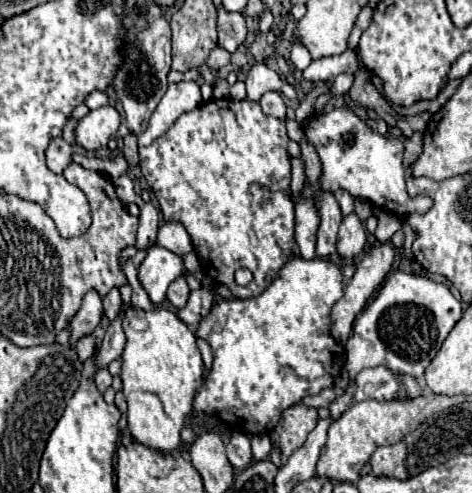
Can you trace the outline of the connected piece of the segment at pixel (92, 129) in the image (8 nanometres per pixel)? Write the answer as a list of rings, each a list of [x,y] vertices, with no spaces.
[[[105,105],[99,109],[91,109],[85,117],[77,121],[75,141],[87,151],[99,151],[101,147],[107,147],[111,137],[115,137],[119,123],[121,117],[115,107]]]

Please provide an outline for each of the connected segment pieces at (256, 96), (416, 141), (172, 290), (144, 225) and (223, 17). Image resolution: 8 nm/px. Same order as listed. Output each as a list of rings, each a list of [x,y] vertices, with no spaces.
[[[257,63],[249,69],[245,77],[245,85],[247,85],[247,99],[251,101],[259,101],[265,91],[279,91],[279,93],[287,91],[285,81],[263,63]]]
[[[416,132],[405,143],[403,165],[405,167],[411,167],[417,161],[417,157],[421,155],[421,151],[423,151],[423,134]]]
[[[181,275],[181,277],[175,279],[175,283],[171,283],[171,287],[167,289],[167,299],[169,299],[169,303],[171,303],[175,309],[179,309],[179,307],[183,307],[183,305],[187,303],[189,291],[191,291],[191,289],[189,289],[185,277]]]
[[[145,203],[139,213],[139,231],[137,231],[137,247],[145,249],[151,247],[157,239],[157,229],[159,229],[159,215],[157,209],[151,203]]]
[[[219,7],[217,13],[219,13],[219,21],[217,21],[219,47],[227,49],[229,53],[235,53],[247,37],[245,15],[243,13],[229,13],[223,7]]]

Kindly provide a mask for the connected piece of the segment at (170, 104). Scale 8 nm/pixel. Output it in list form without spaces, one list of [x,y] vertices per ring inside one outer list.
[[[181,81],[171,83],[159,105],[155,107],[145,131],[139,135],[139,145],[147,147],[151,145],[159,135],[163,135],[181,113],[193,111],[203,103],[201,89],[195,81]]]

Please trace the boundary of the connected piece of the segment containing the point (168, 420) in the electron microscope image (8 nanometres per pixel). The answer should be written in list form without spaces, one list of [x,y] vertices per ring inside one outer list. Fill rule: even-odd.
[[[128,282],[119,291],[123,297],[123,305],[127,307],[123,321],[127,345],[121,357],[121,379],[123,393],[127,399],[129,431],[141,445],[149,449],[155,449],[159,453],[183,453],[185,443],[181,439],[181,429],[187,425],[187,415],[191,415],[193,411],[193,397],[203,383],[205,371],[201,353],[195,343],[195,335],[169,309],[143,311],[131,307],[132,289]],[[151,395],[157,397],[155,405],[149,405]]]

